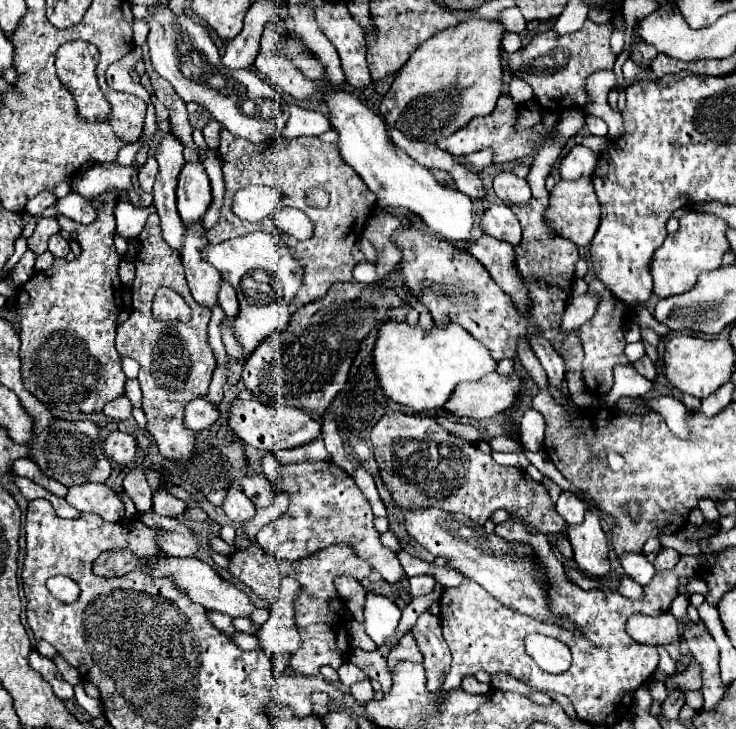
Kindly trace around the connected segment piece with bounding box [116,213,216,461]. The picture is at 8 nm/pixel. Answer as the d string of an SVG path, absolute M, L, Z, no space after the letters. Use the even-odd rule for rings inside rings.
M156 213L148 215L142 233L136 239L140 241L140 249L134 257L136 277L132 283L132 313L130 319L118 327L116 349L120 355L132 357L140 363L138 381L142 389L142 411L146 415L148 435L156 439L156 445L166 459L180 461L192 455L196 443L194 441L196 433L188 431L182 425L184 405L208 393L208 385L216 369L216 357L208 343L210 309L192 299L184 279L184 267L180 263L180 255L164 241L160 231L160 219ZM160 287L172 287L190 305L192 311L190 321L162 323L152 317L152 301Z

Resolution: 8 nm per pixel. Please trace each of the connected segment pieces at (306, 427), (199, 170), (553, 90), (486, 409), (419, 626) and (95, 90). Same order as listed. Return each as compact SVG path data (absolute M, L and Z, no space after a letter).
M234 399L230 403L230 411L226 417L228 427L246 443L252 445L256 449L262 451L280 451L280 449L290 449L290 447L300 447L304 443L310 443L312 439L316 439L322 431L320 431L320 421L312 419L310 415L306 415L300 409L292 409L292 407L284 407L284 409L272 409L272 407L264 407L260 401L250 399L250 401L240 401Z
M200 161L196 163L184 163L178 187L176 187L176 209L184 225L202 221L202 215L206 213L208 205L212 201L210 195L210 181L206 175L206 169Z
M590 19L576 33L558 35L550 29L550 31L538 33L526 47L512 53L510 65L504 65L504 69L508 69L512 77L520 77L522 81L526 81L532 87L534 97L544 109L554 113L558 113L560 107L578 109L588 103L588 95L584 89L586 77L590 77L596 71L614 67L610 35L612 35L612 23L596 25Z
M516 365L514 373L510 377L500 377L496 371L492 375L486 375L484 379L470 383L464 381L460 385L456 385L454 393L450 395L450 399L444 403L442 409L446 409L452 415L458 417L472 417L472 419L486 419L486 417L494 417L496 413L508 409L514 403L516 393L522 389L522 367Z
M422 613L412 629L412 635L424 655L426 688L430 692L435 692L444 683L444 677L450 669L450 659L452 659L450 649L442 637L440 619L430 613Z
M84 41L66 43L56 53L56 75L64 83L64 87L72 93L72 97L76 101L76 111L78 111L80 119L84 119L88 123L108 121L110 115L112 115L110 103L104 97L104 93L100 91L98 81L96 81L96 59L98 57L100 57L100 53L96 51L96 47L92 47L90 43L84 43Z

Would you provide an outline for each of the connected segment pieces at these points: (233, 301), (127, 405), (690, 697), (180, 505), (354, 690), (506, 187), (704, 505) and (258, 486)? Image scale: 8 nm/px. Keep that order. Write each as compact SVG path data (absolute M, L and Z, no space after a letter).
M222 281L220 283L218 303L220 303L220 307L224 309L224 313L228 317L234 317L236 315L236 311L238 311L238 299L236 299L236 293L234 293L234 289L232 289L232 285L228 281Z
M120 395L112 403L106 403L102 407L102 413L108 415L108 417L112 417L112 419L124 421L124 419L132 417L132 403L130 403L130 399L126 395Z
M701 690L687 691L685 693L685 703L696 711L703 707L703 695Z
M158 487L158 489L156 489L152 503L154 503L154 507L152 507L152 509L154 509L156 513L160 513L160 515L178 517L182 511L186 511L186 503L184 503L182 499L172 497L172 495L170 495L170 493L166 493L162 487Z
M366 679L366 681L362 681L362 683L352 685L352 687L350 687L350 693L352 693L352 697L356 699L356 703L358 703L358 705L368 703L368 701L374 697L374 691L372 691L372 685L370 685L370 681L368 681L368 679Z
M504 171L504 173L498 173L494 177L494 193L506 203L506 205L512 205L512 203L526 203L530 199L530 187L526 183L526 179L520 179L516 177L514 173L510 171Z
M700 499L698 503L698 509L702 511L702 515L706 517L706 521L716 521L720 515L718 515L718 509L716 509L716 503L712 499Z
M246 475L240 479L242 493L258 507L268 507L274 503L274 491L264 475Z

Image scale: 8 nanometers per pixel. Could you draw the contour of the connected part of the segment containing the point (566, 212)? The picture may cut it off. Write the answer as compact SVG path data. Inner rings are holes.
M576 179L576 181L558 181L550 191L550 205L544 211L544 221L548 227L564 239L570 239L576 247L590 245L592 237L600 225L600 203L596 199L592 179Z

